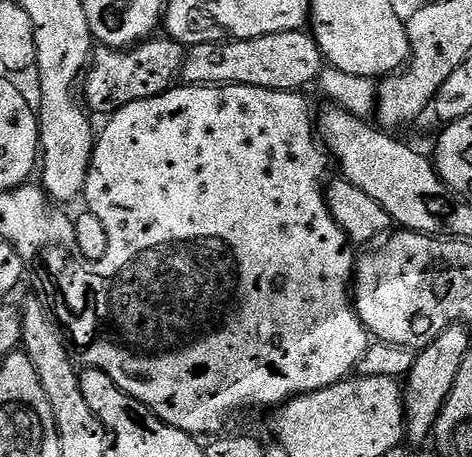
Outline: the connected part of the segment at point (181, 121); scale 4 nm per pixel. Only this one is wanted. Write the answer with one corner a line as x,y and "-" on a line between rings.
179,84
170,90
166,90
164,94
120,106
114,114
106,119
107,127
98,131
95,148
91,152
91,166
87,170
85,199
87,198
86,209
93,216
97,216
97,220
101,220
101,224
105,228
105,236
109,236
109,248
105,252
105,256
101,256
99,262
93,262
93,278
105,287
105,304
100,305
97,322
91,322
91,326
79,326
79,330
75,330
75,338
79,338
79,342
83,342
83,358
81,362
84,367
105,371
126,394
141,400
162,422
186,434
192,436
204,436
203,434
215,436
222,431
219,429
238,410
251,410
254,406
278,408
287,399
295,398
299,394
308,394
314,390
329,388
333,384
343,381
358,367
359,360
369,345
367,329
353,309
353,275
357,258
356,255
351,255
353,250
347,241
347,233
345,233
342,226
339,226
327,207
324,179
328,177
327,162
329,163
329,154
317,137
317,126
313,121
313,114
311,118
311,106
307,103
305,95
306,93
293,90
266,90
256,86
235,86
232,84
192,86
190,84

